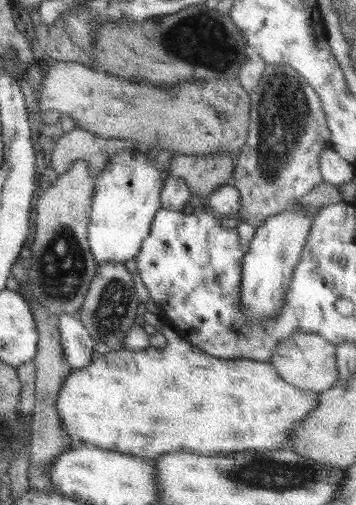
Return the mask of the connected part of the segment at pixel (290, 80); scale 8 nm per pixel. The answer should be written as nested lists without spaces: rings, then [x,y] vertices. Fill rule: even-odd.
[[[267,63],[265,72],[249,98],[249,135],[235,156],[235,169],[230,183],[240,192],[239,220],[246,220],[258,229],[268,216],[290,209],[299,197],[323,183],[318,157],[324,149],[332,149],[332,142],[320,96],[290,65]]]

